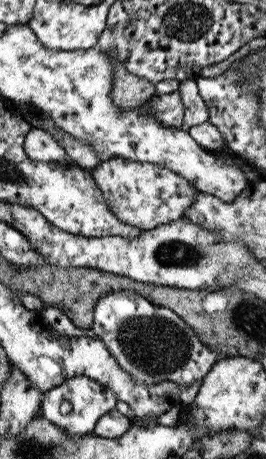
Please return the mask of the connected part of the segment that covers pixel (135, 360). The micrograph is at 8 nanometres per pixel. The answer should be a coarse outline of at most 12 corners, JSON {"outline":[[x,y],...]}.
{"outline":[[133,290],[99,298],[90,329],[91,337],[139,384],[202,383],[220,360],[169,308]]}

